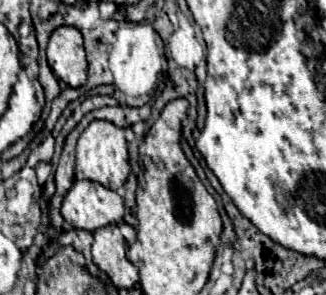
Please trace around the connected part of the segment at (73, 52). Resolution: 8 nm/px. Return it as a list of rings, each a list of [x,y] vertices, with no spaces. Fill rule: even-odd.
[[[59,26],[53,30],[47,46],[47,60],[53,74],[65,84],[77,88],[87,80],[87,58],[83,50],[83,36],[73,26]]]

